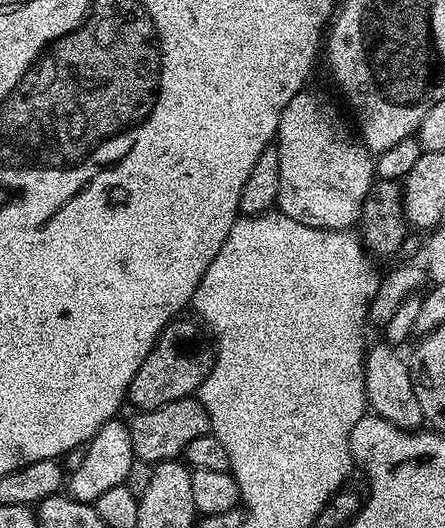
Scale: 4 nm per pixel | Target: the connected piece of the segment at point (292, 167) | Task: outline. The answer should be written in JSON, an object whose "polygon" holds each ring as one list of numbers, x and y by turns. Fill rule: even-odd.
{"polygon":[[311,90,292,97,280,116,275,149,279,156,277,208,280,213,304,226,324,230,346,230,359,222,365,196,375,181,375,162,364,143,351,130,349,132,329,103]]}

